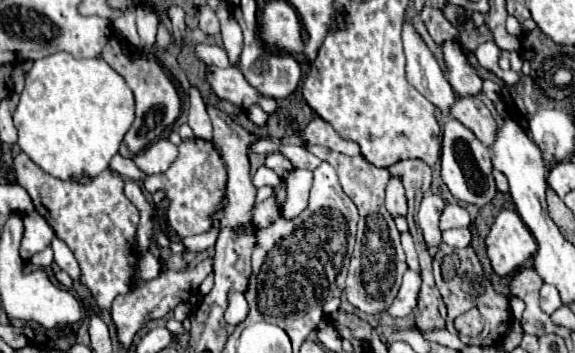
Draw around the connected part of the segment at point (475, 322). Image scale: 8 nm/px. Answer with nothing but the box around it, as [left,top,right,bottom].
[455,308,483,336]

